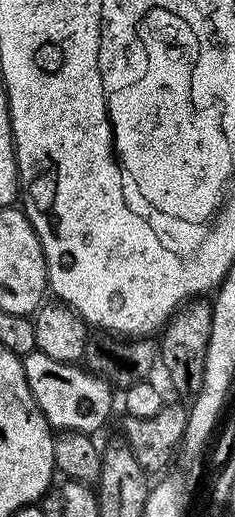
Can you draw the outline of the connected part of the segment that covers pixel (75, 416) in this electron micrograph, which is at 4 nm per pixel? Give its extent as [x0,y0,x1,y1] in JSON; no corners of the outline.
[23,349,115,436]

